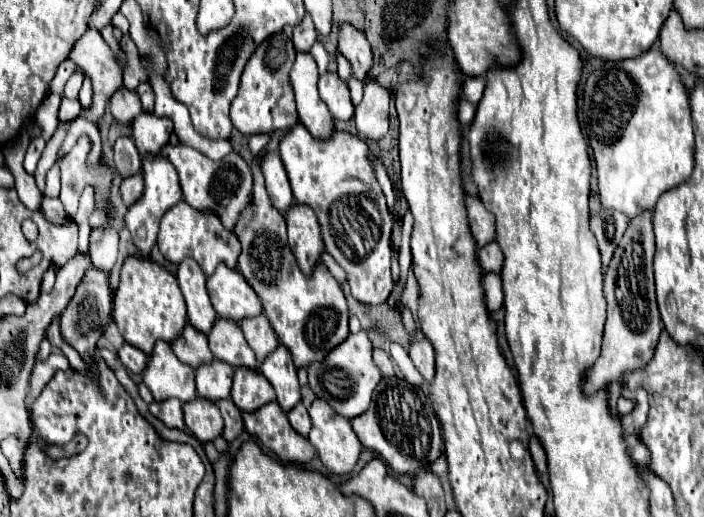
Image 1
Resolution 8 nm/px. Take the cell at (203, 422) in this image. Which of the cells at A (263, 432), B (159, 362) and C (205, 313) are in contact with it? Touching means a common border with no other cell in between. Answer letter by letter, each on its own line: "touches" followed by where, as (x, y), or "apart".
A: apart
B: touches (190, 400)
C: apart

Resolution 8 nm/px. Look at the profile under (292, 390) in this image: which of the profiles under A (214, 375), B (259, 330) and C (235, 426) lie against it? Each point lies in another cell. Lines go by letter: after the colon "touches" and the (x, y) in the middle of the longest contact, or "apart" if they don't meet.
A: apart
B: touches (269, 353)
C: apart

